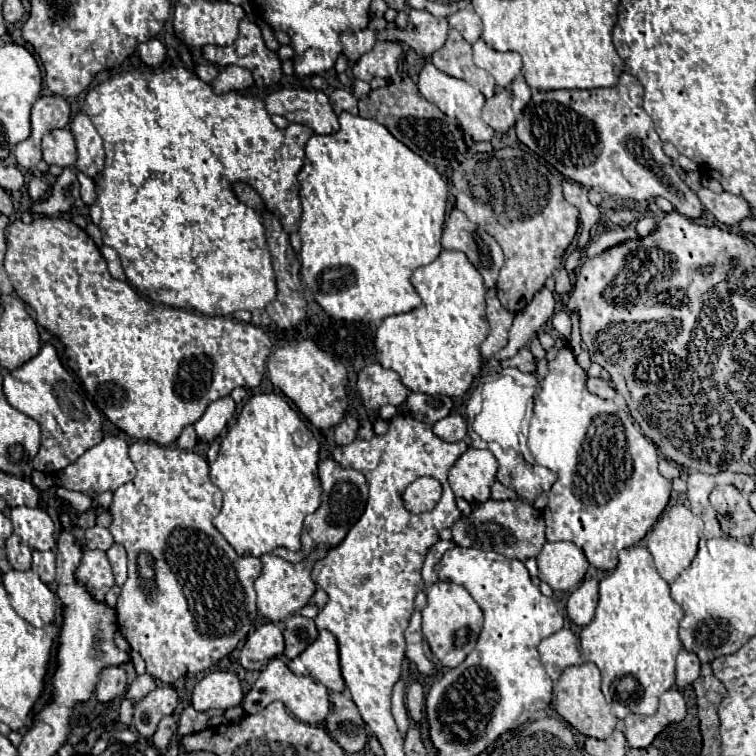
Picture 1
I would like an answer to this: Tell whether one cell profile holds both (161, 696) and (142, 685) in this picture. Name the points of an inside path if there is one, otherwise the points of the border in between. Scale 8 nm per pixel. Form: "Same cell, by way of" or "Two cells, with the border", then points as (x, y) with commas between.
Two cells, with the border (134, 705), (137, 704), (139, 700), (142, 700), (145, 696), (147, 696), (147, 694), (149, 694), (151, 690), (154, 690), (159, 684)

